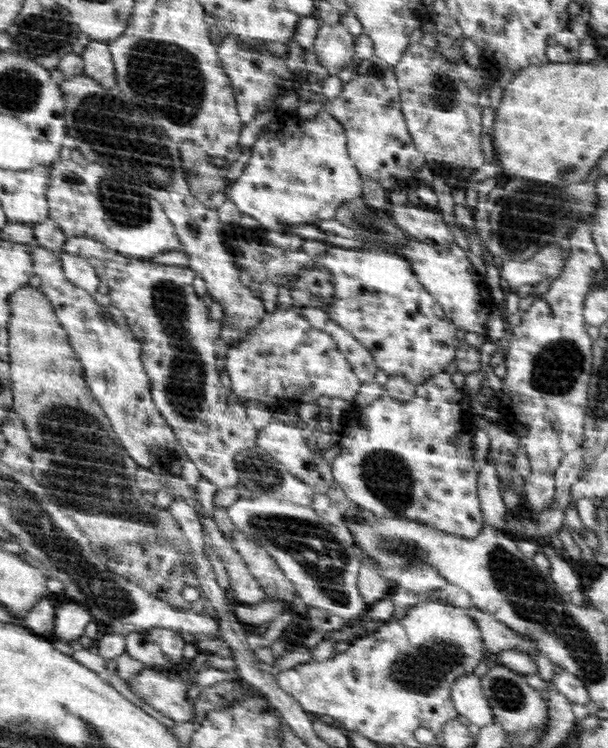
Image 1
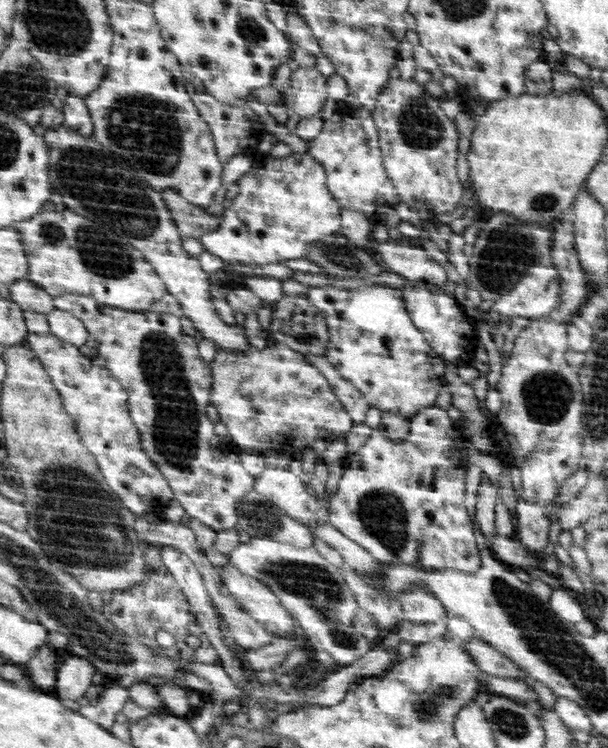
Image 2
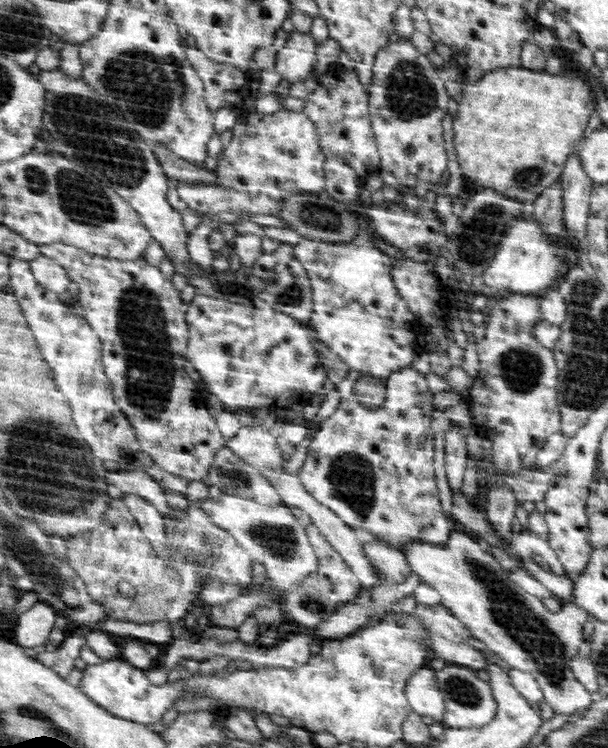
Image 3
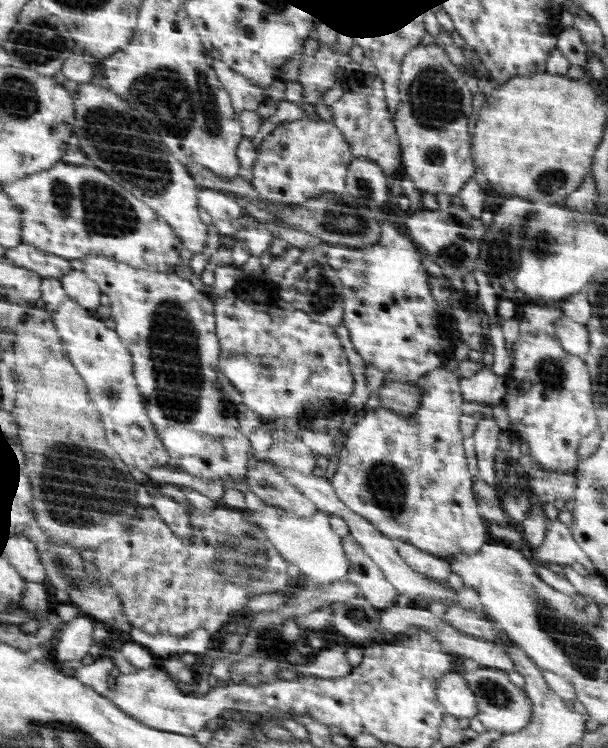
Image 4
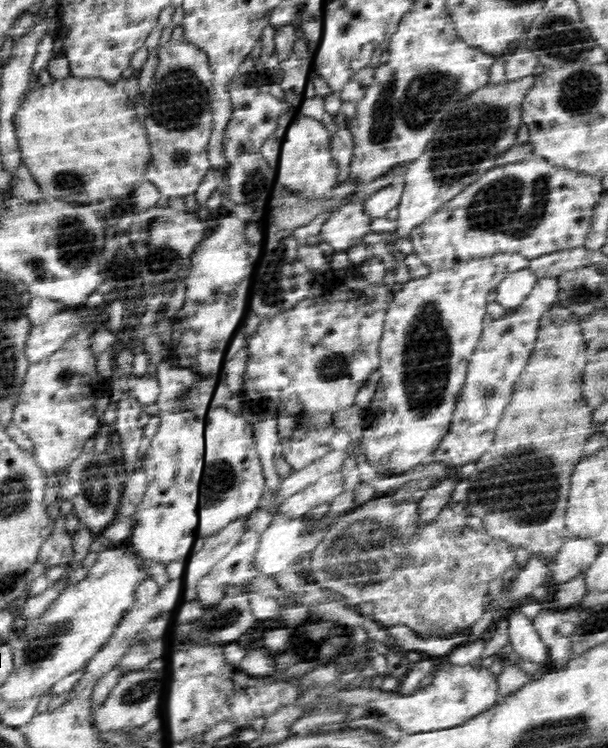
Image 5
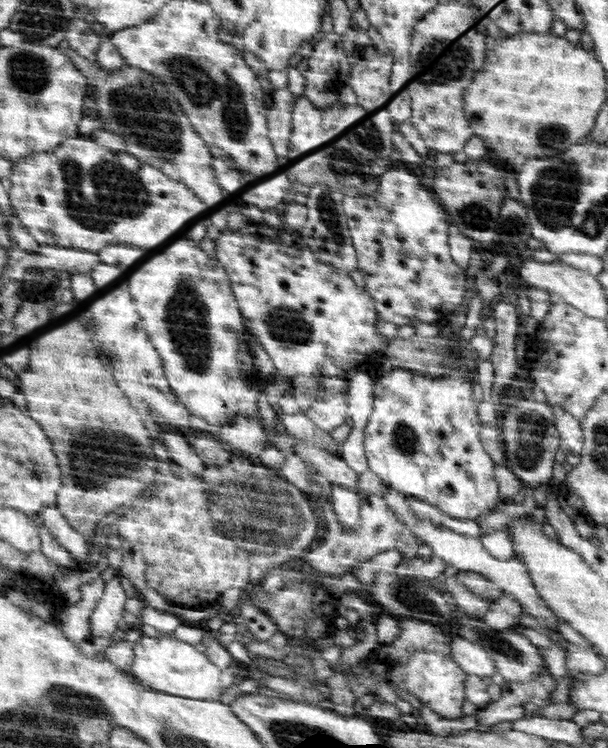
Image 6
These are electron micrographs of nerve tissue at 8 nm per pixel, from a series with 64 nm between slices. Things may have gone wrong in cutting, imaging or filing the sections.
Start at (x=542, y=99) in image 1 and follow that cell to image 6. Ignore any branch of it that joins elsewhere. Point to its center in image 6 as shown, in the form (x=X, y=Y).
(x=538, y=95)

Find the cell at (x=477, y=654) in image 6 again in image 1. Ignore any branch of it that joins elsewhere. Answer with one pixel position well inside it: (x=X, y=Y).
(x=469, y=696)

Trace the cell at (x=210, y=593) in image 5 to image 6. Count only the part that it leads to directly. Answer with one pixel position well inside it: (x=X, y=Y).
(x=378, y=531)

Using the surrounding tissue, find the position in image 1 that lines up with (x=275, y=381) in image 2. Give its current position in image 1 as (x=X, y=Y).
(x=286, y=337)

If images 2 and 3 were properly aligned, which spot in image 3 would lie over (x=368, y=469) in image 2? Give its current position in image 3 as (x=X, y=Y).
(x=340, y=432)

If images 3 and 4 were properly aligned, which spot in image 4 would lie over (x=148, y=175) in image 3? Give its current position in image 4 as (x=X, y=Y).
(x=175, y=186)

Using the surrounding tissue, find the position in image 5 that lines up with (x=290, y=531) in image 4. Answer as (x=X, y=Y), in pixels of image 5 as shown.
(x=310, y=530)

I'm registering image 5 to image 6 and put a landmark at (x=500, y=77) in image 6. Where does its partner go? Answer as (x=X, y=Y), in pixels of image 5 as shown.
(x=120, y=123)

